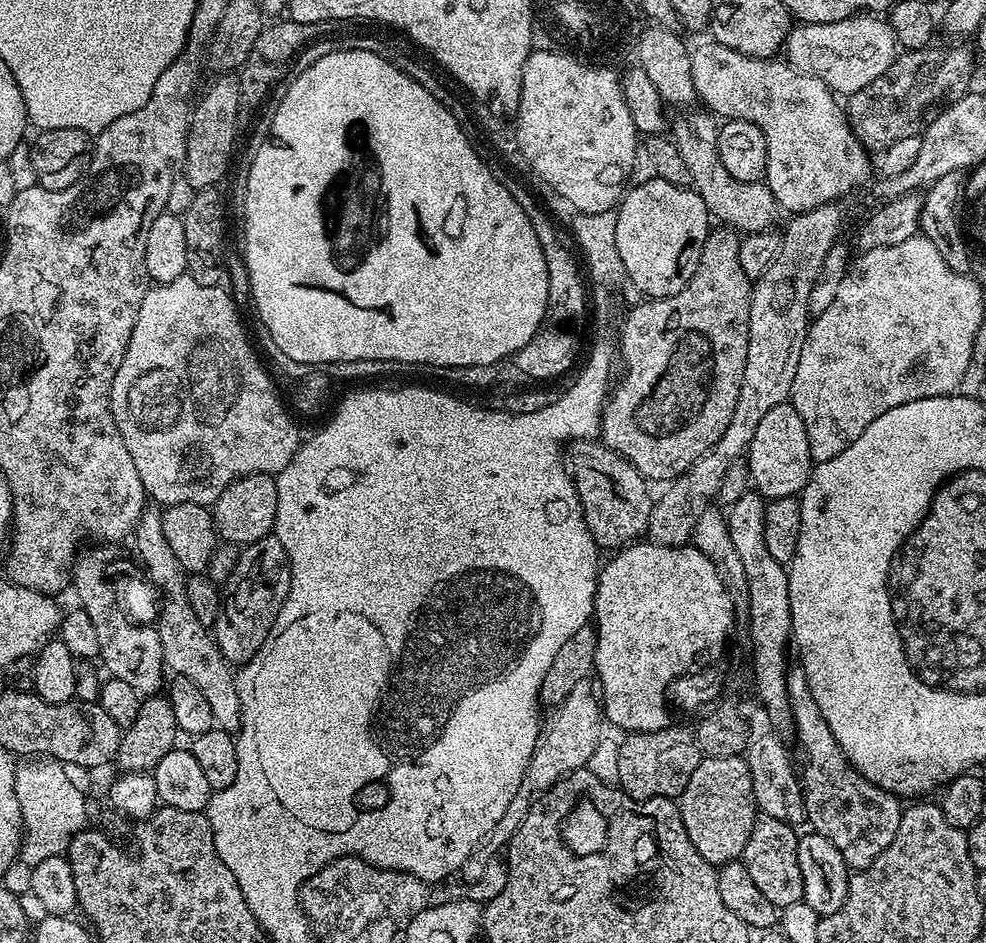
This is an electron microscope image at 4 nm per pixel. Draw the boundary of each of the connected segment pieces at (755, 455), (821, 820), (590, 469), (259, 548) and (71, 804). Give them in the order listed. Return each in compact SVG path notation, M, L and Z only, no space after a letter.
M785 402L774 406L774 410L769 410L762 418L758 430L754 430L754 438L750 442L746 459L751 476L751 487L759 492L766 501L786 498L787 496L799 497L808 485L808 478L812 475L814 461L810 454L810 442L806 438L806 426L802 418L798 418L798 410L794 410L791 402Z
M789 671L788 697L792 707L794 737L800 743L800 756L804 759L804 768L802 764L798 775L804 789L807 823L811 831L822 834L822 838L830 838L830 842L838 846L838 854L842 854L849 869L868 868L870 862L874 862L874 858L878 858L878 854L894 842L894 834L898 834L901 797L874 786L874 782L865 778L846 758L810 694L804 671Z
M580 438L567 445L566 467L576 487L586 526L597 548L626 548L647 533L654 496L648 493L649 481L625 456L619 456L599 439Z
M274 534L258 538L241 551L234 574L222 585L220 613L214 625L216 645L229 664L245 664L264 645L290 590L291 577L288 555Z
M32 758L16 769L16 793L22 810L24 827L20 856L28 866L42 862L51 855L67 853L68 843L85 831L88 820L88 804L80 788L68 777L69 769L59 760Z

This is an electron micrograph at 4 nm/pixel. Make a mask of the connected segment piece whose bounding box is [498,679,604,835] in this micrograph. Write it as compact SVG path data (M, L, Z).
M591 679L578 682L558 707L554 722L543 731L542 737L537 739L534 754L527 764L527 772L522 776L522 782L514 798L510 800L506 811L499 819L498 826L508 826L507 833L517 832L523 818L532 809L534 801L557 784L563 777L578 769L587 767L590 755L604 735L603 705L597 696Z

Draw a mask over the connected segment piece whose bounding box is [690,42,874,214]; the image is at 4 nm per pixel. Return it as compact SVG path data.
M707 43L701 48L693 47L690 52L694 90L699 103L704 103L703 107L709 113L724 120L754 122L754 126L766 134L766 183L783 211L785 208L788 214L809 212L823 204L843 201L843 196L850 195L871 178L874 160L868 157L869 149L848 123L845 109L836 105L837 97L831 88L818 78L797 72L783 59L759 60L738 54L738 50L730 50L730 46Z

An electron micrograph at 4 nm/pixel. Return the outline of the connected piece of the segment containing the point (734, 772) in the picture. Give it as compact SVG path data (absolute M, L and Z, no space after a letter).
M743 755L714 758L704 756L698 770L690 774L686 790L678 798L682 826L694 842L694 850L714 866L739 860L750 842L750 830L754 830L758 809L754 798L754 786L750 782L748 761Z

